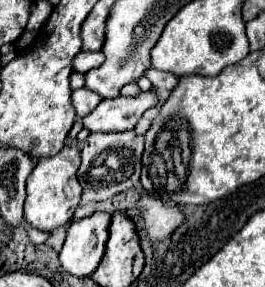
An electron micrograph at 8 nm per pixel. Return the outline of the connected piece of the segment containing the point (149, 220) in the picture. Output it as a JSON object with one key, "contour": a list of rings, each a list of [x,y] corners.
{"contour":[[[144,195],[140,199],[140,207],[142,207],[144,223],[148,229],[148,237],[152,241],[160,241],[160,239],[168,237],[184,221],[184,215],[178,207],[164,205],[162,201],[152,199],[148,195]]]}

